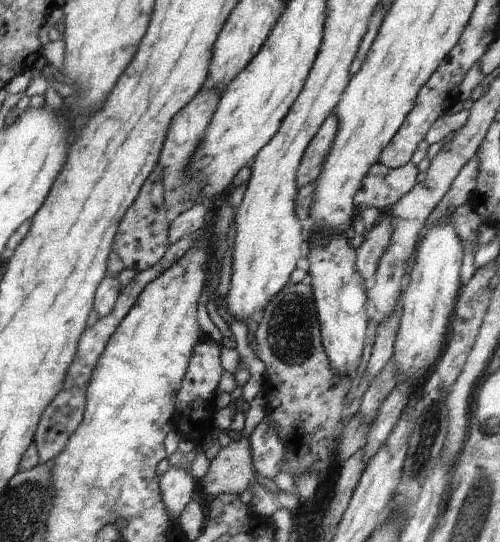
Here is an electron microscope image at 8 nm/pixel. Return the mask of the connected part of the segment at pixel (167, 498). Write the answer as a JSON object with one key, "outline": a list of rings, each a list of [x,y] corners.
{"outline":[[[169,466],[169,471],[160,479],[161,499],[171,519],[177,520],[183,508],[197,496],[199,492],[194,476],[188,469],[177,469]]]}

